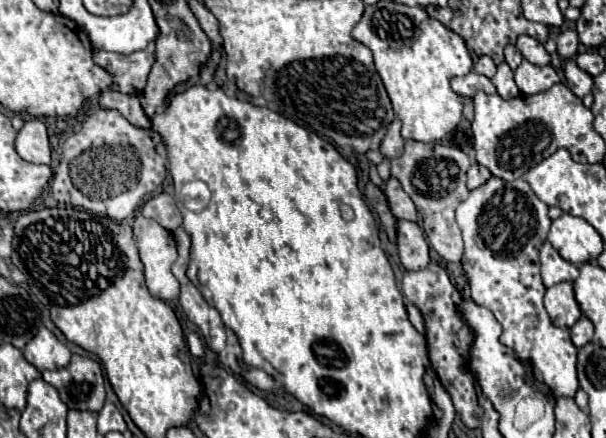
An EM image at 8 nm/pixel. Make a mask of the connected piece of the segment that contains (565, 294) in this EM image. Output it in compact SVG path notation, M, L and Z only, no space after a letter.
M557 283L545 293L545 309L557 327L573 327L581 317L581 309L575 301L571 283Z

